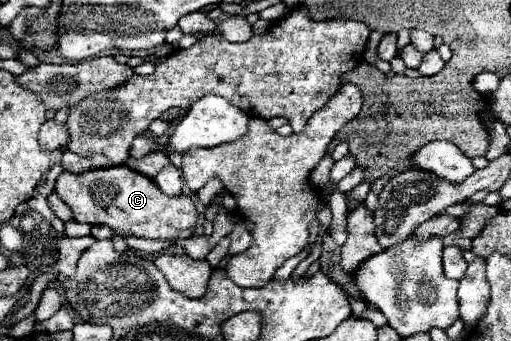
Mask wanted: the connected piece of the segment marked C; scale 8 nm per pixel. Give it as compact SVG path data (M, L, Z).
M110 166L88 172L62 172L56 180L54 192L68 204L74 212L74 220L86 224L106 224L116 232L126 232L152 240L176 240L176 238L192 238L198 210L194 200L186 194L168 196L164 194L156 182L128 166Z

